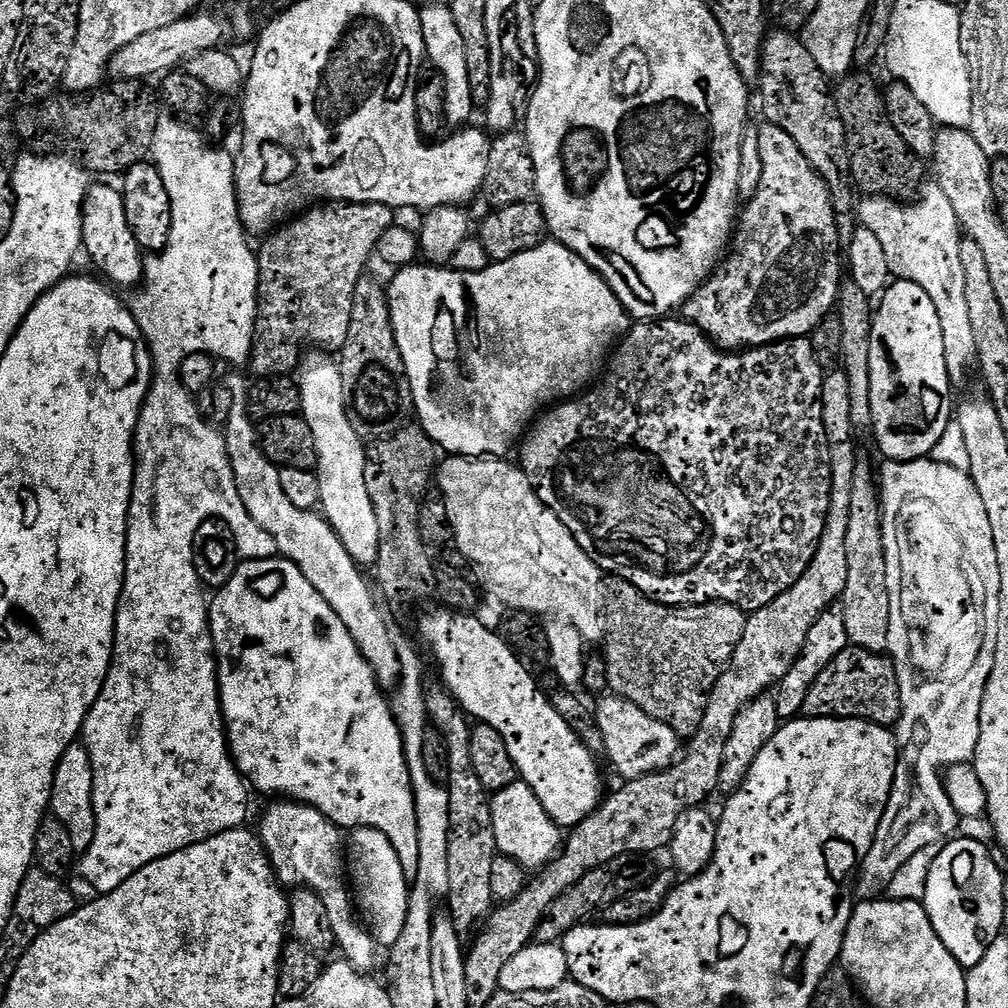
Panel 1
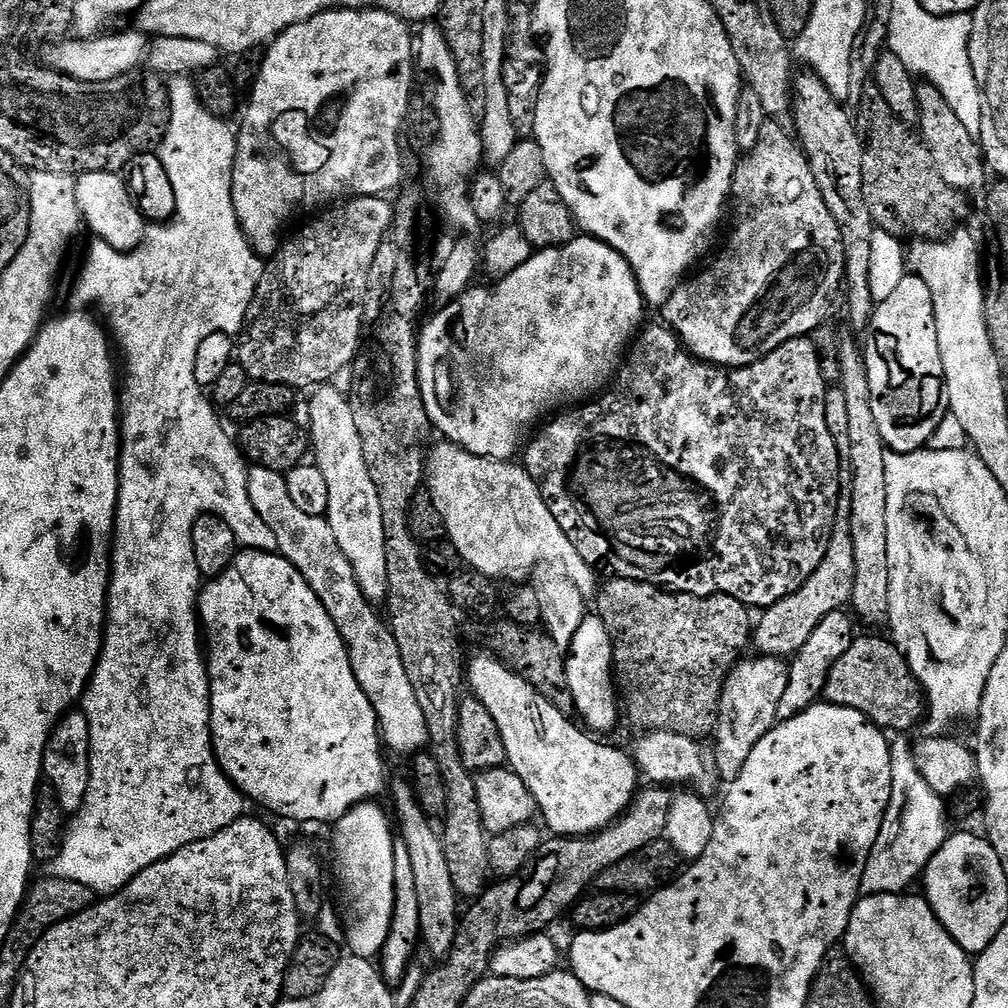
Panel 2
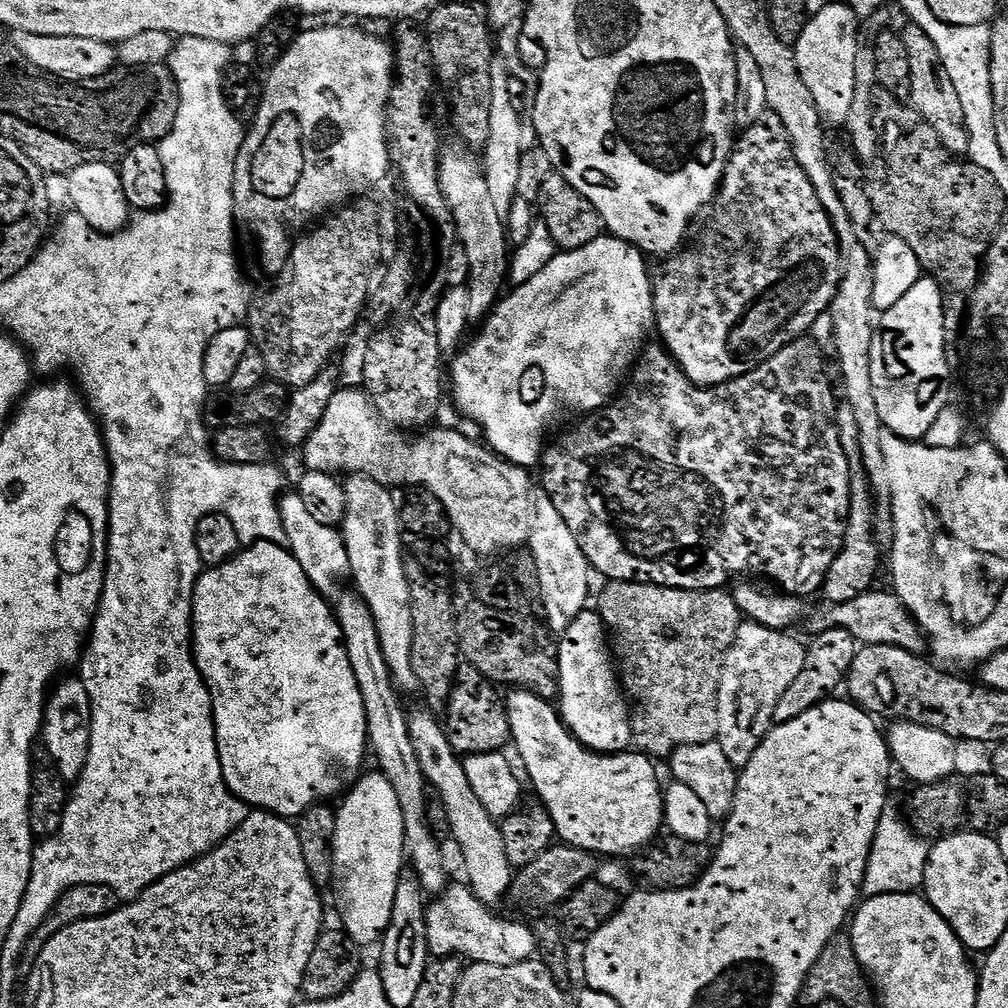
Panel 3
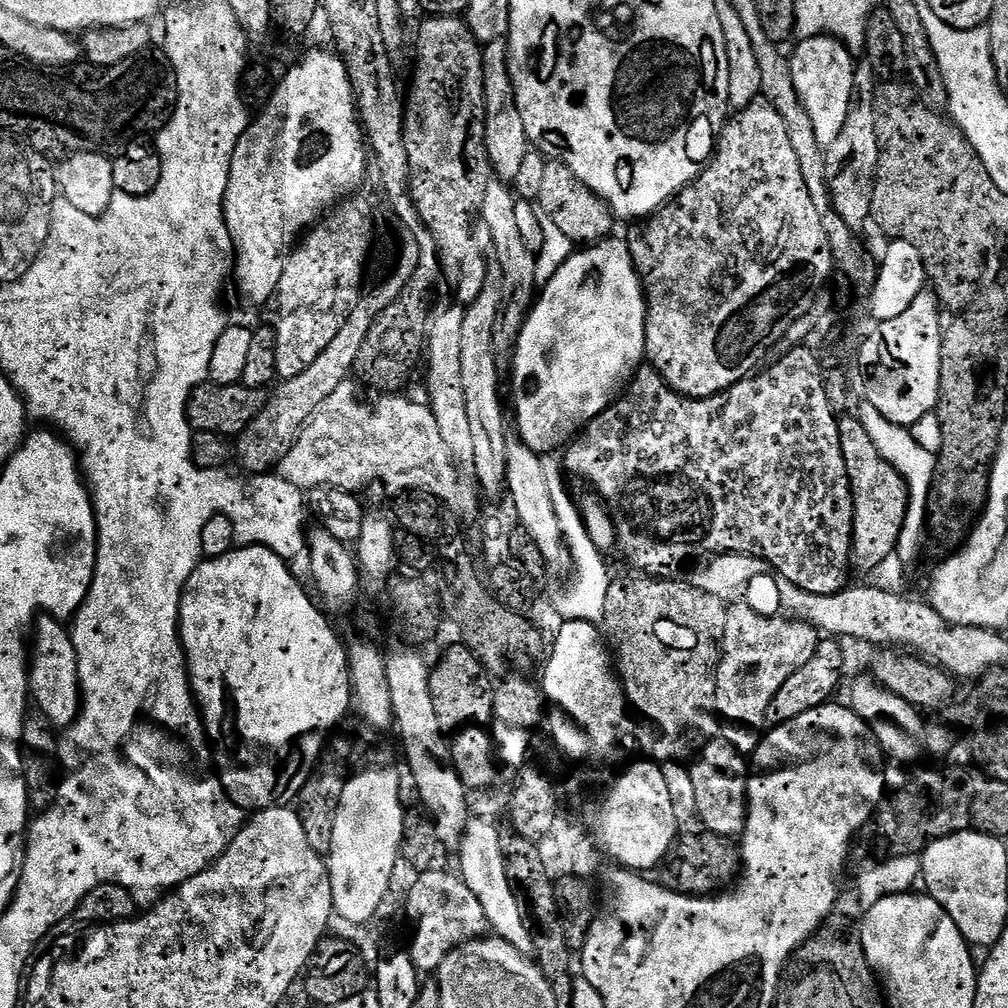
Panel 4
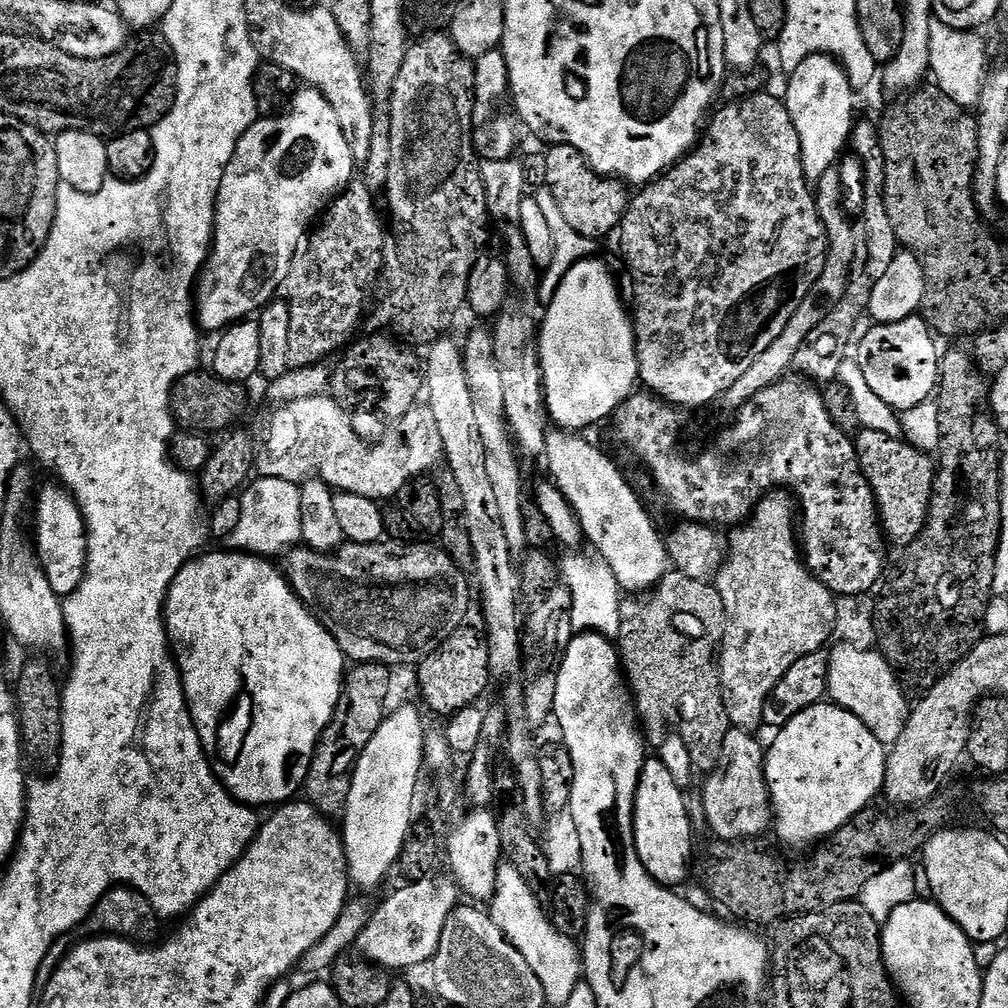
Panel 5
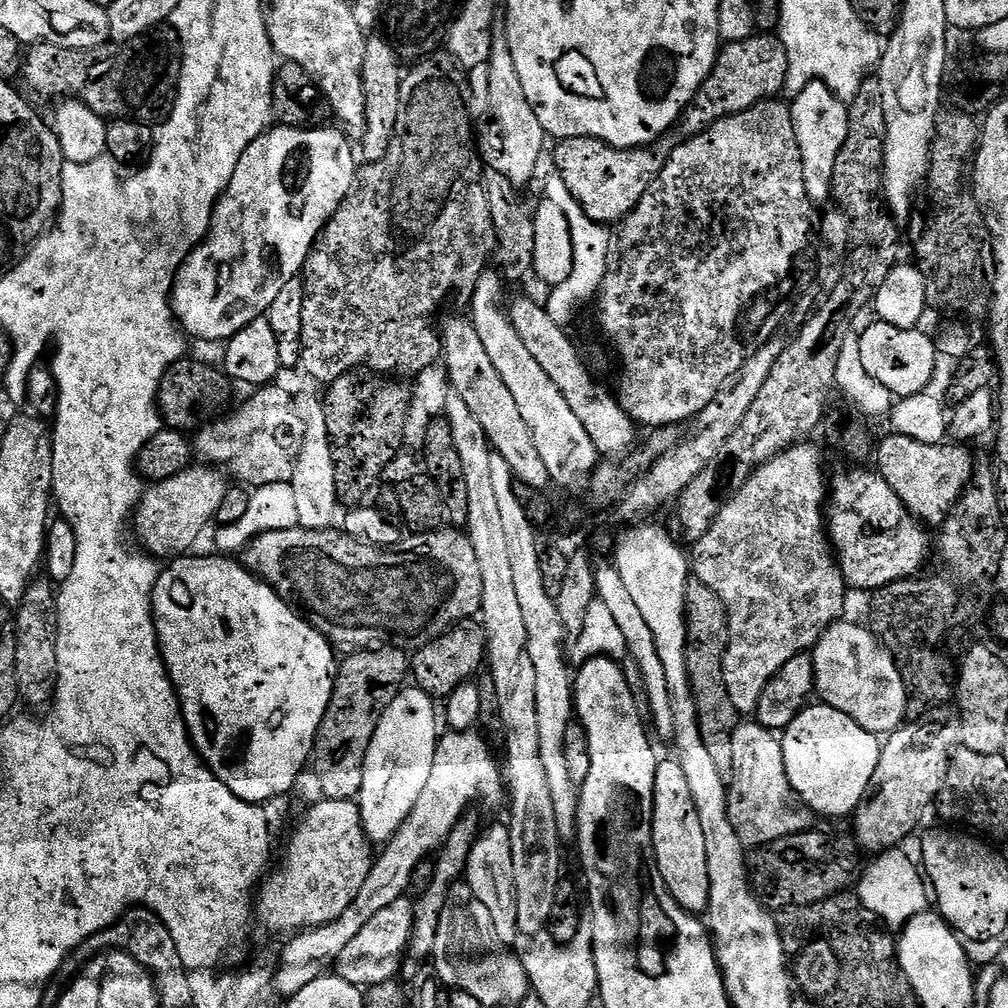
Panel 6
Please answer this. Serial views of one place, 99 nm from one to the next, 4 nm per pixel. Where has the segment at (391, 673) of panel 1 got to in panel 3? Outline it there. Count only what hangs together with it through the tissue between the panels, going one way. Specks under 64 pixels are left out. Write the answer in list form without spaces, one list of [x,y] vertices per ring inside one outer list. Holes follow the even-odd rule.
[[[298,494],[281,495],[278,503],[280,505],[280,517],[284,527],[284,539],[286,547],[292,553],[292,557],[302,566],[306,578],[316,587],[317,592],[325,598],[337,595],[336,580],[349,575],[348,555],[344,545],[343,535],[336,528],[322,526],[313,516],[306,511],[302,498]],[[431,711],[411,713],[408,730],[414,744],[416,757],[422,766],[422,774],[429,785],[442,798],[448,811],[450,836],[456,839],[458,847],[464,851],[464,868],[468,871],[467,883],[474,895],[484,904],[496,906],[503,896],[509,895],[514,879],[514,869],[508,863],[506,850],[502,842],[499,823],[478,802],[470,781],[466,779],[464,761],[450,746],[441,721]]]

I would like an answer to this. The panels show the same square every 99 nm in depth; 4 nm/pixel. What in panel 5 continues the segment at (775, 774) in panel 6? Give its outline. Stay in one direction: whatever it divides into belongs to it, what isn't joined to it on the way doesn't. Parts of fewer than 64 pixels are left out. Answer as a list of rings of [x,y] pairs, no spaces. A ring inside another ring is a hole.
[[[729,727],[726,742],[722,742],[722,758],[715,770],[707,773],[704,784],[704,816],[707,827],[712,827],[712,836],[717,840],[750,840],[760,838],[764,831],[769,831],[774,820],[772,799],[768,793],[768,783],[764,777],[765,745],[756,741],[757,737],[743,728]]]

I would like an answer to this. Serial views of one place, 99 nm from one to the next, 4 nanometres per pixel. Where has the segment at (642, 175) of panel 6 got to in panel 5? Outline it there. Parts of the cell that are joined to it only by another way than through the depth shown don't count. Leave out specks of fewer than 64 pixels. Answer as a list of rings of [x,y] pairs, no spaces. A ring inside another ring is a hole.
[[[553,144],[547,149],[548,157],[544,160],[544,180],[569,224],[571,231],[577,236],[584,236],[600,242],[603,236],[617,231],[624,215],[628,212],[630,192],[621,181],[601,176],[588,164],[588,159],[574,146],[569,144]]]

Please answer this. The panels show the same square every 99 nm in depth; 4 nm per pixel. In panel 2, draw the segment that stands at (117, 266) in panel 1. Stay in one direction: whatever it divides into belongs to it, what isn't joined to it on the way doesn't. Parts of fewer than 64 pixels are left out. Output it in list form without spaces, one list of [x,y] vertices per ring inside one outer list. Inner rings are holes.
[[[93,170],[75,177],[77,206],[83,223],[96,235],[101,244],[109,244],[116,252],[131,252],[146,236],[146,221],[132,205],[128,186],[123,175],[112,170]]]

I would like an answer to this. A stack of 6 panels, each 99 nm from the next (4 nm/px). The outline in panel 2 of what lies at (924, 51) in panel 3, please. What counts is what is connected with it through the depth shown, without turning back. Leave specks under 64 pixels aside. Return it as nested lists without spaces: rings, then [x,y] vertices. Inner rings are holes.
[[[921,83],[916,89],[916,101],[920,107],[918,135],[930,150],[934,166],[938,174],[942,174],[942,182],[949,184],[955,192],[965,194],[971,194],[975,188],[982,187],[986,165],[977,137],[972,136],[970,130],[966,130],[962,118],[958,118],[958,114],[950,110],[946,98],[942,98],[942,94],[934,85]]]

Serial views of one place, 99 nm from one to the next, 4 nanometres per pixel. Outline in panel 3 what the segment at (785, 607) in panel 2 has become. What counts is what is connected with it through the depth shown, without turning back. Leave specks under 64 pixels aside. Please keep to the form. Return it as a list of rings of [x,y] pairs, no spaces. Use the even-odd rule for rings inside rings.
[[[846,402],[837,403],[834,417],[838,438],[842,450],[850,466],[850,510],[848,511],[848,525],[844,531],[844,548],[834,558],[834,566],[824,579],[822,589],[823,599],[829,604],[842,604],[858,598],[864,592],[873,591],[876,571],[880,568],[882,549],[873,539],[873,496],[872,485],[868,482],[868,475],[862,462],[862,454],[858,450],[858,422],[854,419],[854,410]]]

